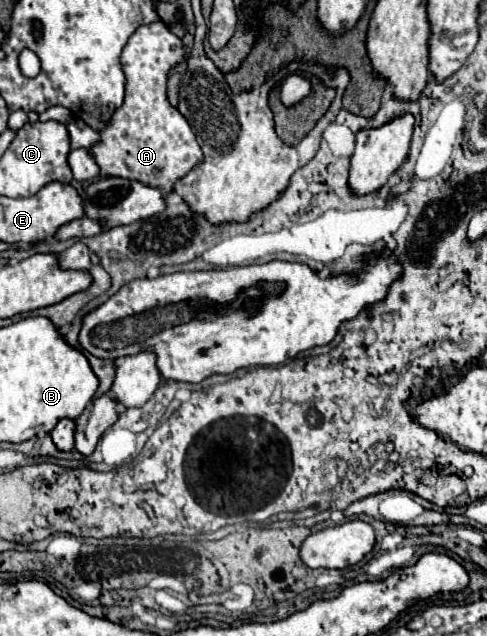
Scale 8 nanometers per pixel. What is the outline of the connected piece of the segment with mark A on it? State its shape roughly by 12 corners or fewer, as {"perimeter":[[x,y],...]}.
{"perimeter":[[162,20],[120,56],[124,104],[90,148],[102,176],[168,196],[202,160],[166,98],[182,58]]}

